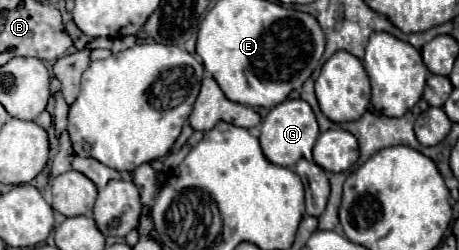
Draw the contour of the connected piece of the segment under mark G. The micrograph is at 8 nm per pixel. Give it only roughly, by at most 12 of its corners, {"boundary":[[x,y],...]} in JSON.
{"boundary":[[286,99],[260,125],[266,159],[310,159],[318,123],[302,99]]}

